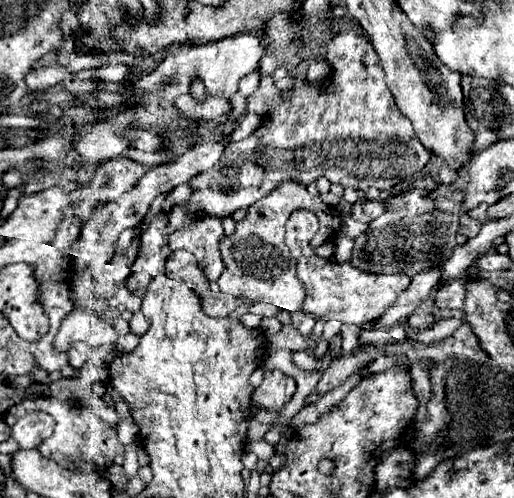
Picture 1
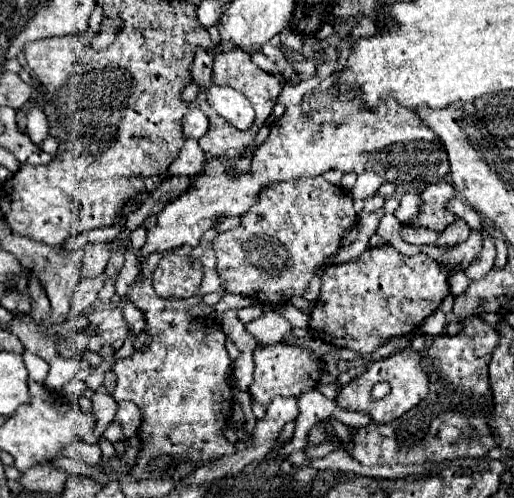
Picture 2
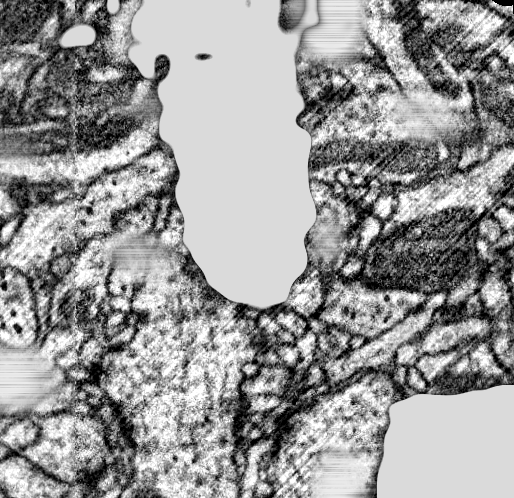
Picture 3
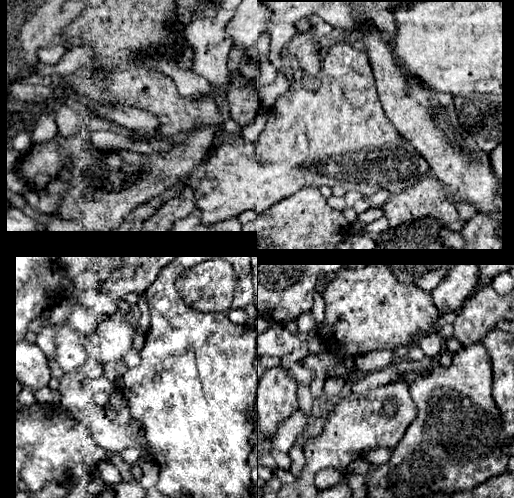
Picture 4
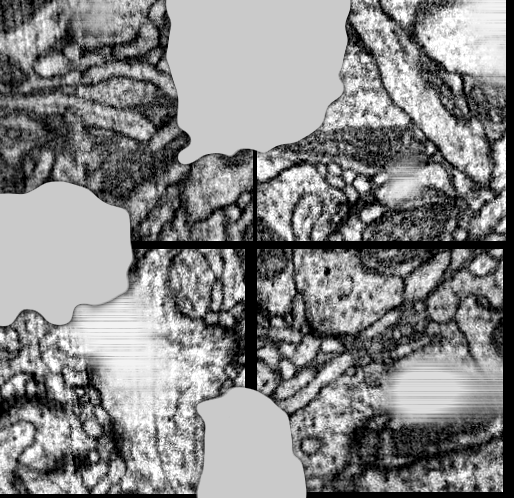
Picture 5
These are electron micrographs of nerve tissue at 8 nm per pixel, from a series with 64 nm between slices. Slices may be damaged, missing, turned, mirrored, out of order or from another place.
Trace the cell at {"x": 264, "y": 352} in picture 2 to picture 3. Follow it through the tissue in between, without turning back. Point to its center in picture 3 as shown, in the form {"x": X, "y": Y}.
{"x": 271, "y": 381}

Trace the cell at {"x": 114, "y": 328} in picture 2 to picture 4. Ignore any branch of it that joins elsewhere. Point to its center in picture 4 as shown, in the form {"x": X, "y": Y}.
{"x": 114, "y": 339}

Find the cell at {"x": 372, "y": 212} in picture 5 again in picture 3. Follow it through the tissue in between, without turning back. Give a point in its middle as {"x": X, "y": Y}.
{"x": 370, "y": 227}

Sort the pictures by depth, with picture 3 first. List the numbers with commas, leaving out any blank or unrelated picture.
3, 1, 5, 4, 2

